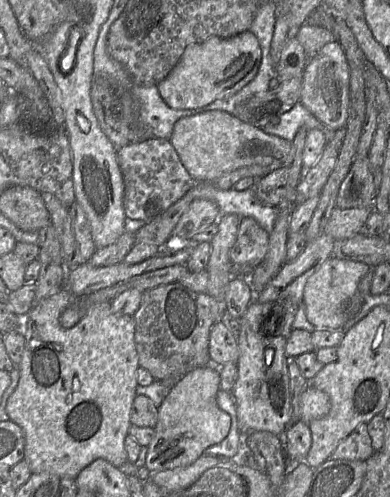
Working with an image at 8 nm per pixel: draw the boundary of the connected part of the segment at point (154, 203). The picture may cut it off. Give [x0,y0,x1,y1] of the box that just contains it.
[117,138,196,223]

